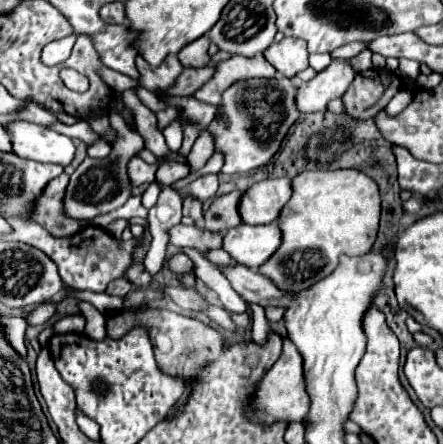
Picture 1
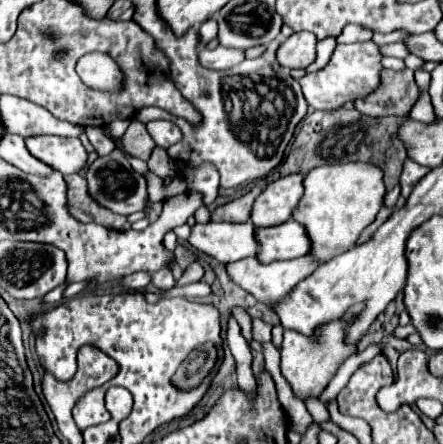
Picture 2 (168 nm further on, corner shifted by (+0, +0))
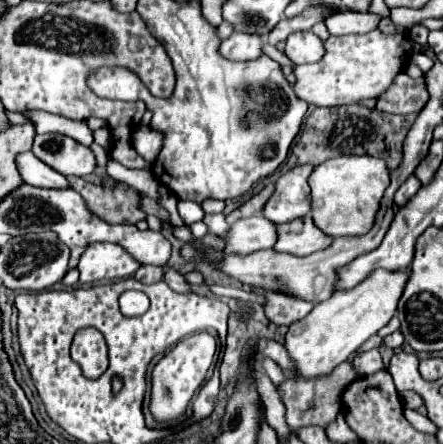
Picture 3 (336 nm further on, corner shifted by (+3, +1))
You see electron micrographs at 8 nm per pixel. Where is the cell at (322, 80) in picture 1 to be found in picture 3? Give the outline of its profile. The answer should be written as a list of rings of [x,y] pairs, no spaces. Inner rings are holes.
[[[379,30],[367,34],[349,34],[349,36],[331,36],[325,42],[325,56],[315,64],[295,66],[297,76],[295,94],[315,106],[341,106],[355,104],[361,98],[377,98],[389,84],[393,76],[401,72],[407,64],[407,54],[401,48],[405,36],[395,34],[387,36]]]

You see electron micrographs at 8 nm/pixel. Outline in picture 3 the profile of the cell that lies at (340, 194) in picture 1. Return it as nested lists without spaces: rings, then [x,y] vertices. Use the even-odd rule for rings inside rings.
[[[339,156],[319,164],[309,176],[311,218],[315,226],[331,238],[365,236],[373,226],[379,200],[389,186],[389,170],[373,156]]]

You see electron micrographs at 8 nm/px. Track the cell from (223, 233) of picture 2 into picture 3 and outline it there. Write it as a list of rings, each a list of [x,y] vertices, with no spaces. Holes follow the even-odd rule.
[[[253,216],[245,220],[237,220],[225,236],[221,236],[225,242],[223,252],[225,254],[237,254],[237,256],[247,256],[249,252],[273,248],[277,234],[275,234],[275,224],[265,220],[263,216]]]

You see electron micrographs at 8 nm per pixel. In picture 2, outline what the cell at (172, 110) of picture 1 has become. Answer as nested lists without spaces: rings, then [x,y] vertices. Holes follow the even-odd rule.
[[[114,149],[108,157],[98,157],[86,171],[88,179],[88,193],[104,207],[108,207],[114,213],[120,215],[130,215],[134,211],[144,211],[148,205],[148,191],[146,191],[146,181],[140,173],[136,173],[126,157]]]

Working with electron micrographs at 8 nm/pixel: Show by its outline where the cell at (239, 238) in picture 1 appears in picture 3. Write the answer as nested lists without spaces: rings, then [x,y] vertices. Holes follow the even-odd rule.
[[[305,214],[297,220],[277,226],[277,242],[275,242],[273,250],[297,254],[297,256],[309,256],[313,252],[325,250],[331,242],[333,240],[329,236],[325,236],[313,224],[313,218]]]

